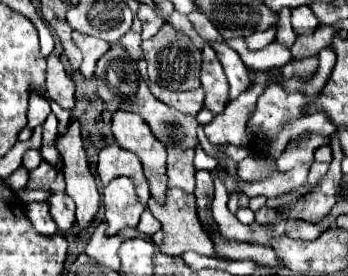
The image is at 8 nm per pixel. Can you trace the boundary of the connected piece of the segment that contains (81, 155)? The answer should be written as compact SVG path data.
M71 122L67 132L59 136L57 150L63 156L63 174L67 184L67 194L77 204L77 224L87 228L99 210L101 194L97 190L97 182L89 170L83 140L79 132L79 122Z

